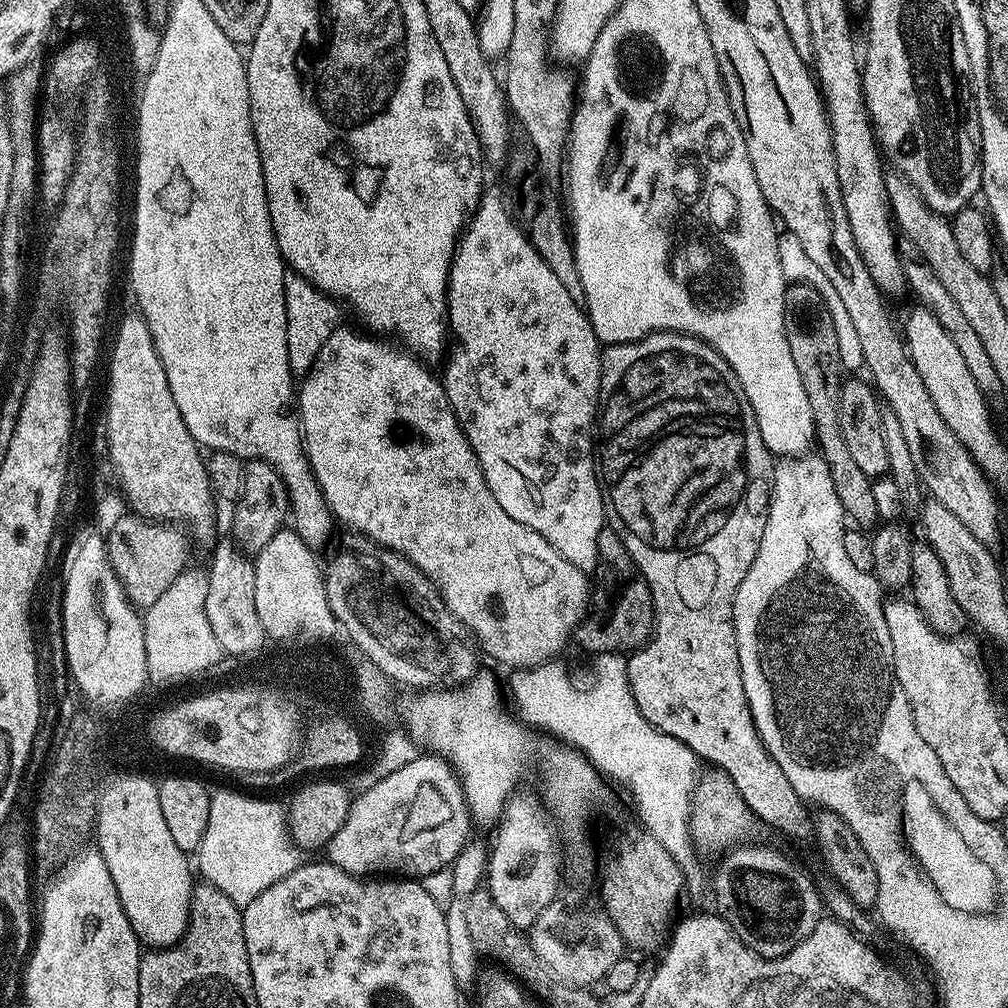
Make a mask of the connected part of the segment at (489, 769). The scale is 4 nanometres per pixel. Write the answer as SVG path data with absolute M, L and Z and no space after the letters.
M477 674L463 686L445 688L443 686L435 690L420 690L408 705L402 708L403 723L409 729L416 732L415 742L417 745L425 744L429 753L442 756L453 768L456 769L460 784L464 787L464 797L468 803L468 811L477 823L488 822L490 824L499 821L505 804L512 799L517 791L516 783L520 780L520 771L524 763L539 750L539 731L533 730L529 725L521 722L515 715L500 712L504 704L500 701L500 688L492 676Z

